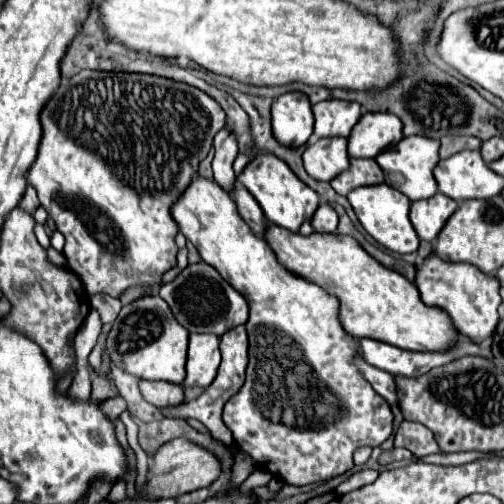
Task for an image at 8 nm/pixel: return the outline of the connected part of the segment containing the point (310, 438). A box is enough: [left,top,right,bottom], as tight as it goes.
[170,176,392,486]

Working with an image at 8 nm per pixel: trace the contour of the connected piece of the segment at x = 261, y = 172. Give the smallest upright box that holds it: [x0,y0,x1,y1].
[238,152,320,232]

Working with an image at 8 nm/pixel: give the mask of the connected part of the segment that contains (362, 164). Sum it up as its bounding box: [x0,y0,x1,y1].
[330,160,384,196]

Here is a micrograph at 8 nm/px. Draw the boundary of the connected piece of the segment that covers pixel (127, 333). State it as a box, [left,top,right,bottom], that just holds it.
[106,296,190,384]

